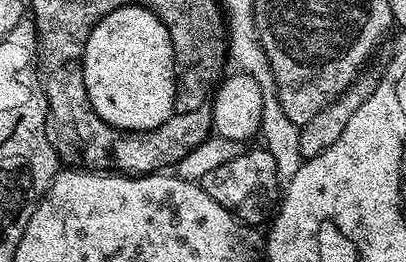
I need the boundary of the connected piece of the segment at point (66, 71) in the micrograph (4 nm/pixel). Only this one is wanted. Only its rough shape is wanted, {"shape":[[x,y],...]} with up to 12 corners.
{"shape":[[83,54],[37,58],[68,167],[167,172],[212,137],[211,107],[119,130],[91,107]]}

